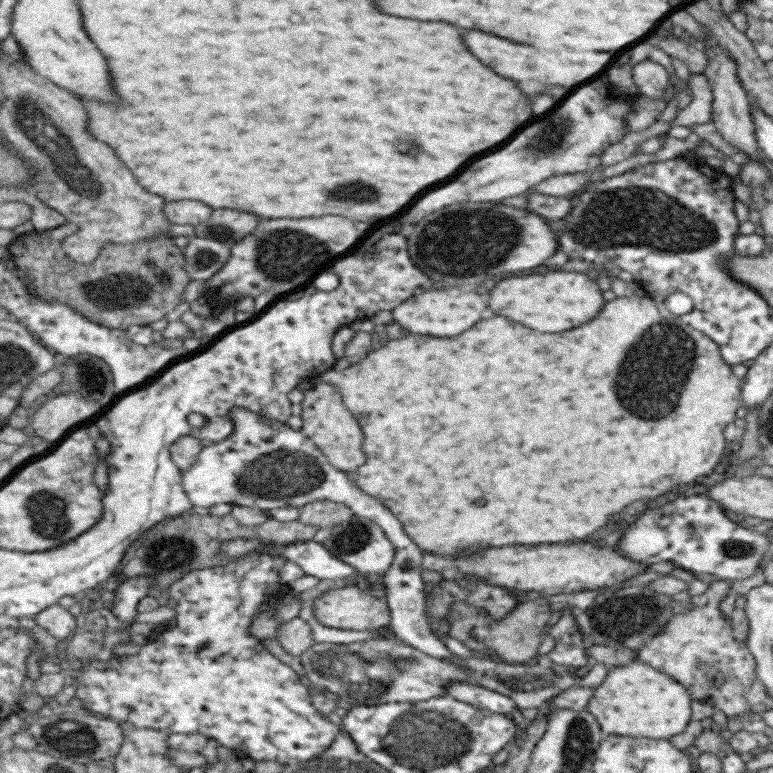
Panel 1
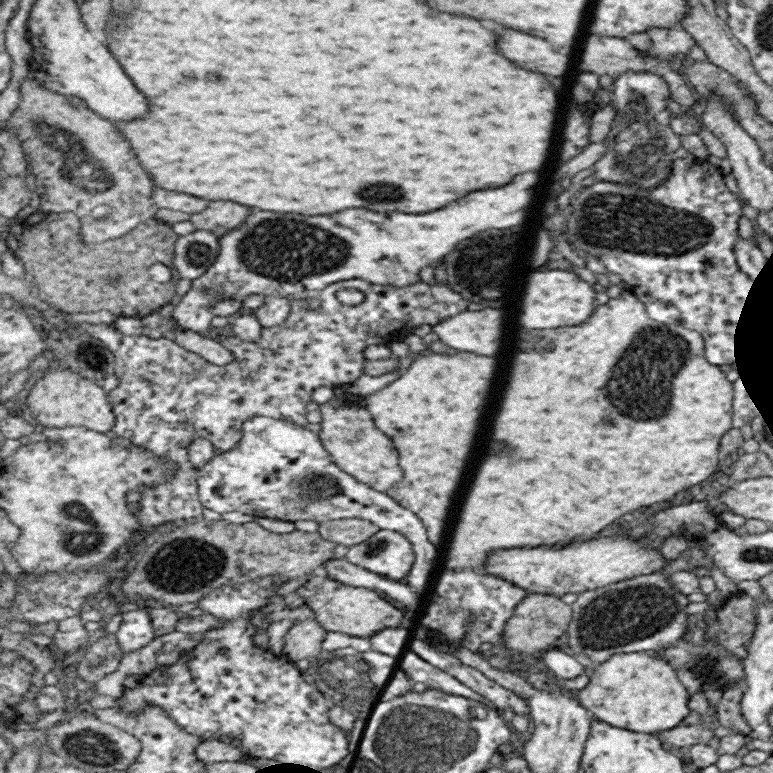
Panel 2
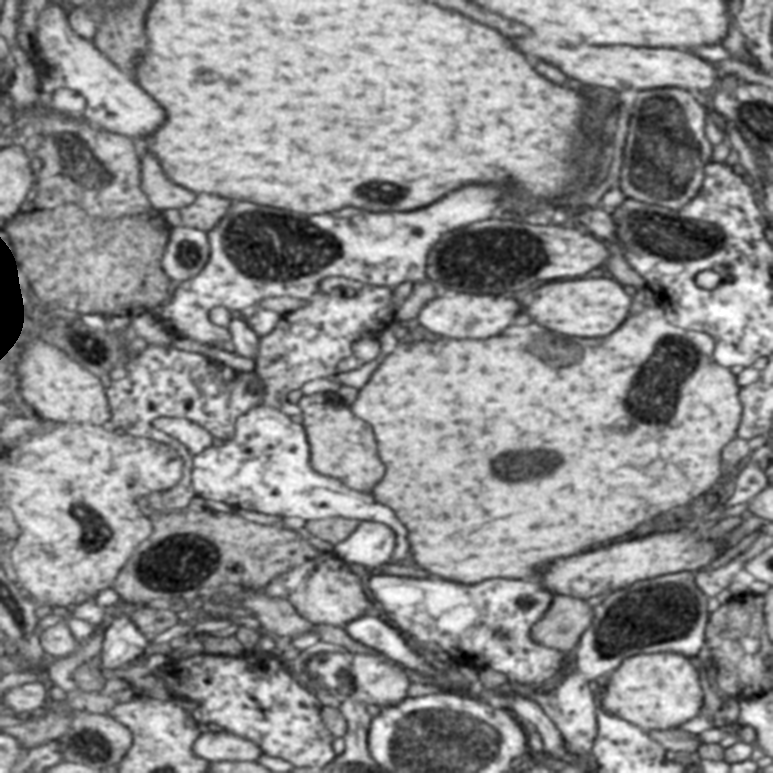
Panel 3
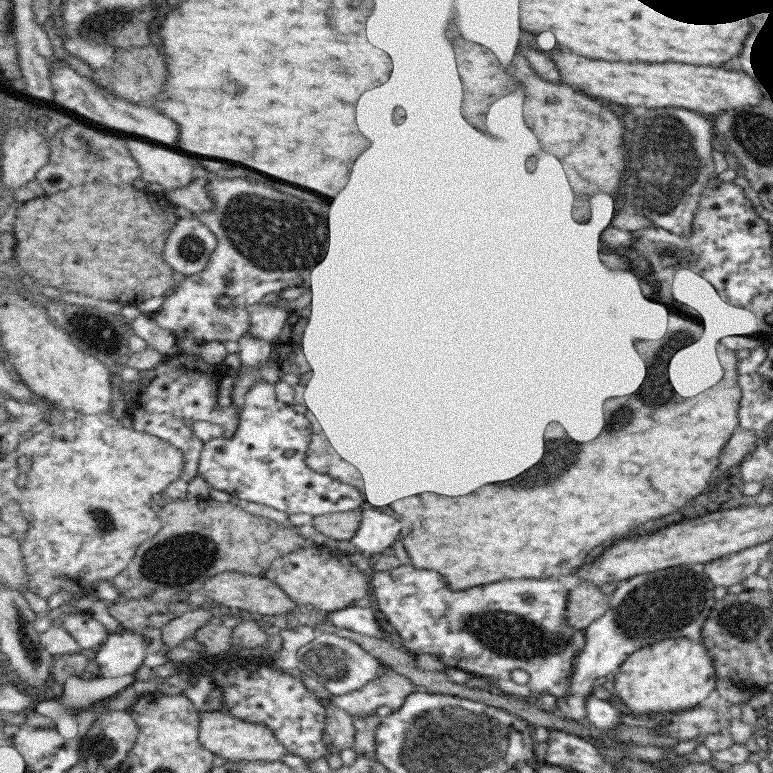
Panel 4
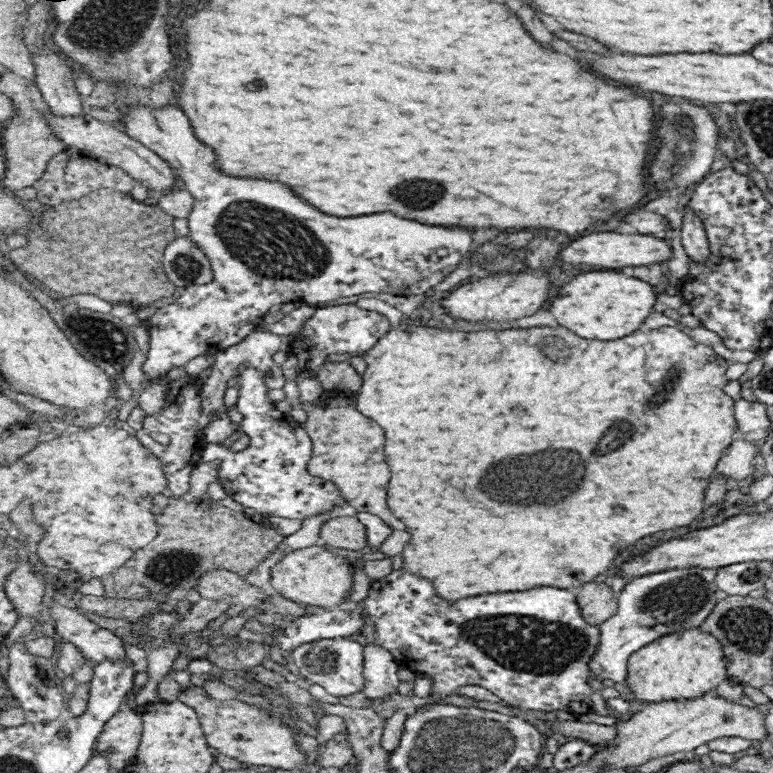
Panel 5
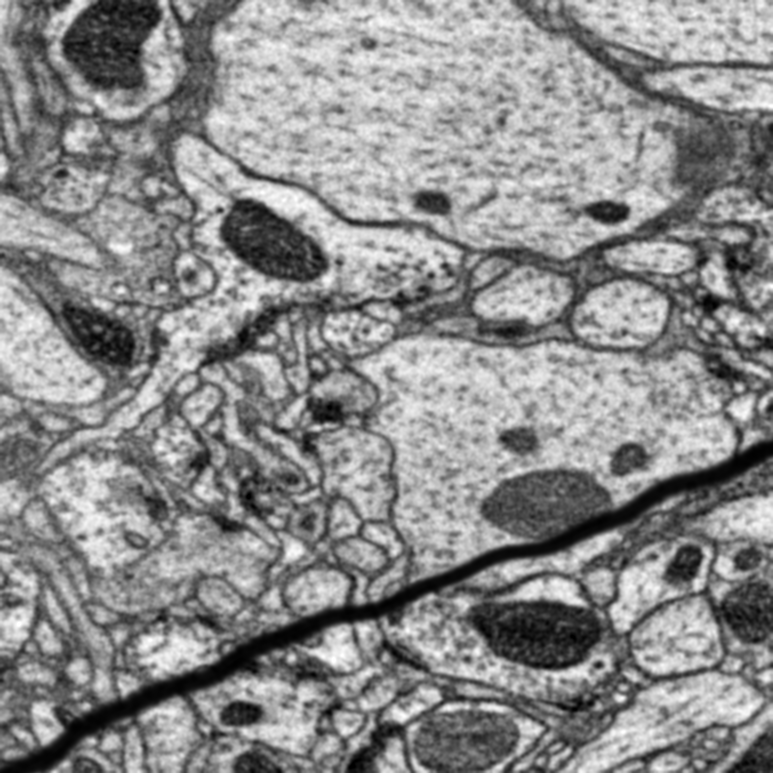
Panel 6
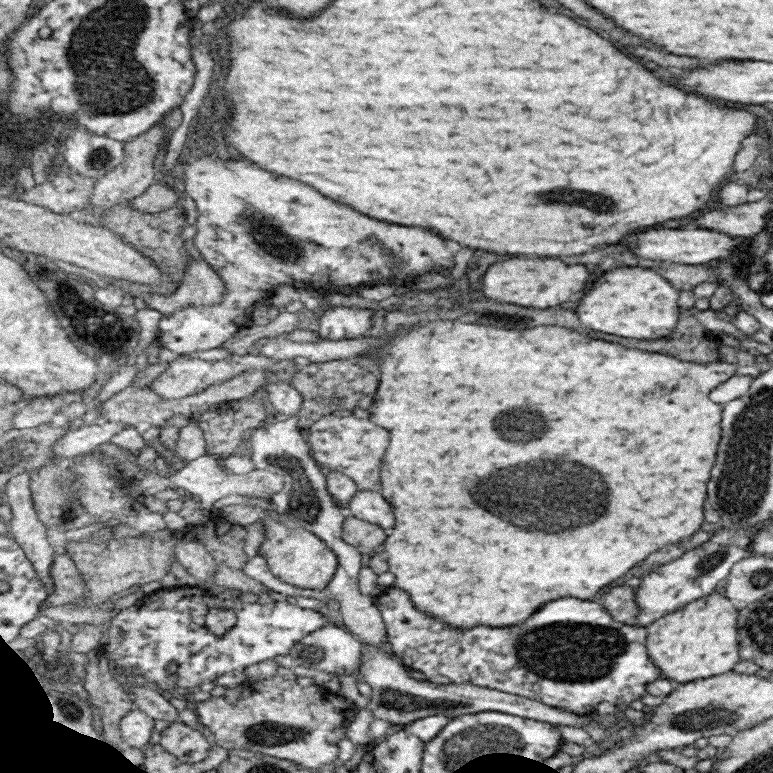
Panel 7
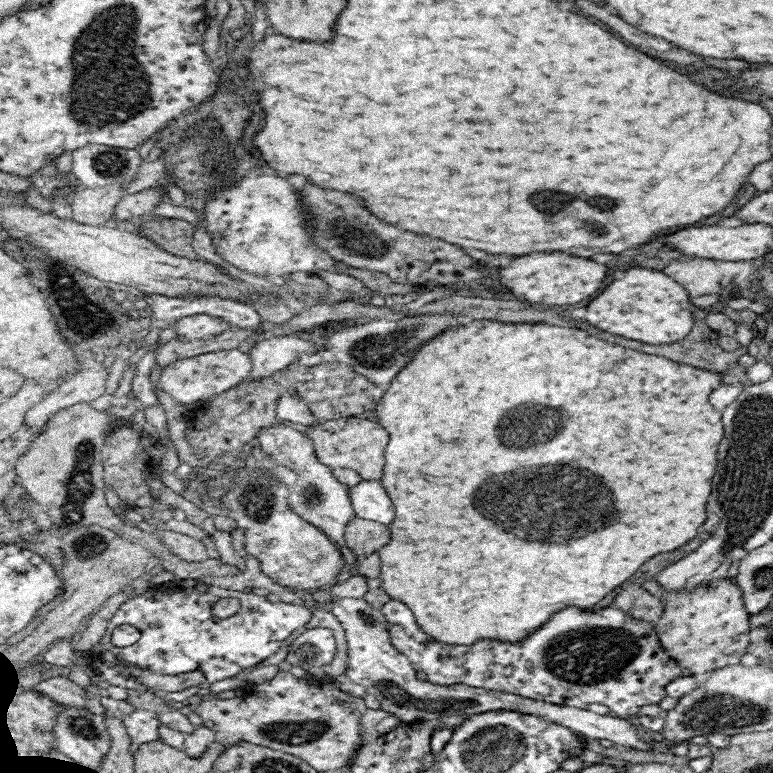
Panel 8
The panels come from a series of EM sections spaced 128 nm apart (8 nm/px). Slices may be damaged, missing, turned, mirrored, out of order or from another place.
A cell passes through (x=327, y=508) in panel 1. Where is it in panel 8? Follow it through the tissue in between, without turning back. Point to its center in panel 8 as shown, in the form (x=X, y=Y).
(x=365, y=537)

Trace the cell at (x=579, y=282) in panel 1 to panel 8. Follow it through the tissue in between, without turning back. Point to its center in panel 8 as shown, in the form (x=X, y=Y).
(x=648, y=306)

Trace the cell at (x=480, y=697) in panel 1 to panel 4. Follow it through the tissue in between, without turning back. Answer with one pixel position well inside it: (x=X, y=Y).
(x=362, y=620)

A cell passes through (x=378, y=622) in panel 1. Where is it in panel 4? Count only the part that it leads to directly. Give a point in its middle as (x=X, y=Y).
(x=322, y=577)

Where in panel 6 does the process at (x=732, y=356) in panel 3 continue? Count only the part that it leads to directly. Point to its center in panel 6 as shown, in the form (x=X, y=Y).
(x=772, y=271)

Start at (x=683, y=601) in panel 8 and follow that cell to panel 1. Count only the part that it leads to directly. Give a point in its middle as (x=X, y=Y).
(x=635, y=701)

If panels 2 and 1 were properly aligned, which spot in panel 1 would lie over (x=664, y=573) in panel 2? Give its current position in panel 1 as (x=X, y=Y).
(x=671, y=573)

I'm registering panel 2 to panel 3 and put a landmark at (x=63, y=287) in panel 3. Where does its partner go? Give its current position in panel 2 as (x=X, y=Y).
(x=67, y=288)

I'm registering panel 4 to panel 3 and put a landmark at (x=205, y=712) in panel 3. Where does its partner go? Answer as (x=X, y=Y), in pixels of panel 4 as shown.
(x=206, y=708)

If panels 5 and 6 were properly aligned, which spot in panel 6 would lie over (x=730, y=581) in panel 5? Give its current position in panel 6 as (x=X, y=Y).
(x=721, y=562)

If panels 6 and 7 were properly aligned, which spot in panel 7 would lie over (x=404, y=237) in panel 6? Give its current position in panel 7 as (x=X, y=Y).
(x=401, y=230)

